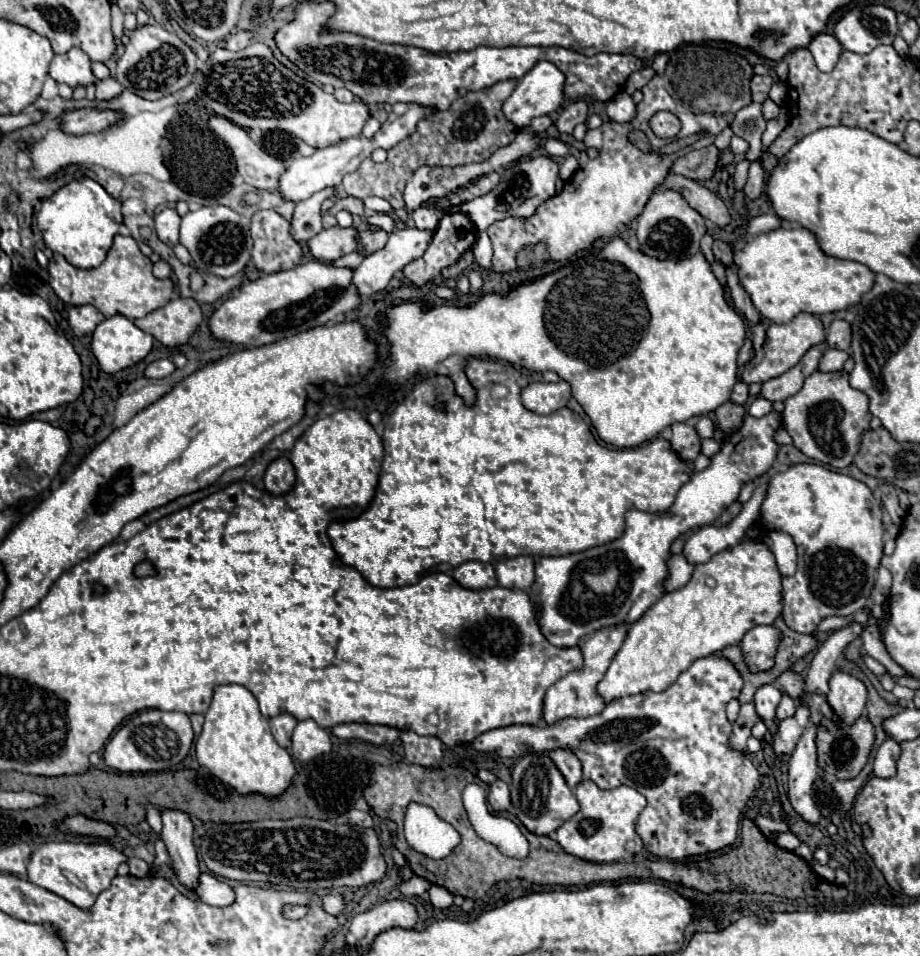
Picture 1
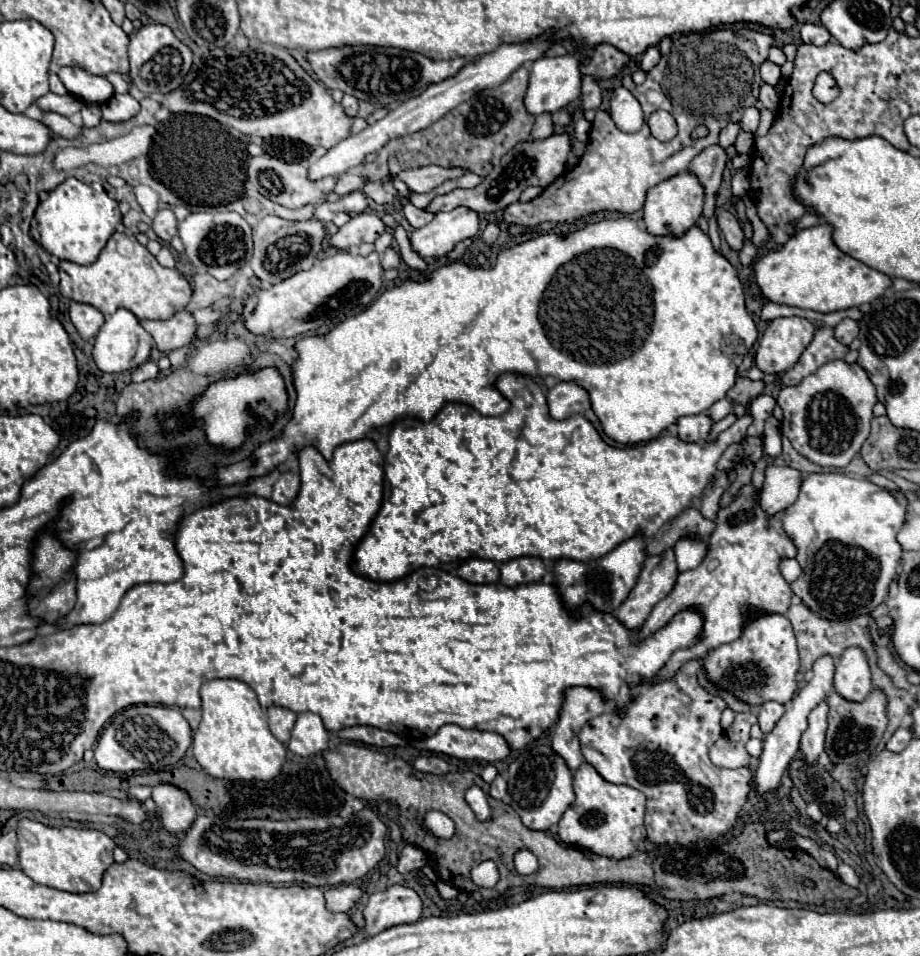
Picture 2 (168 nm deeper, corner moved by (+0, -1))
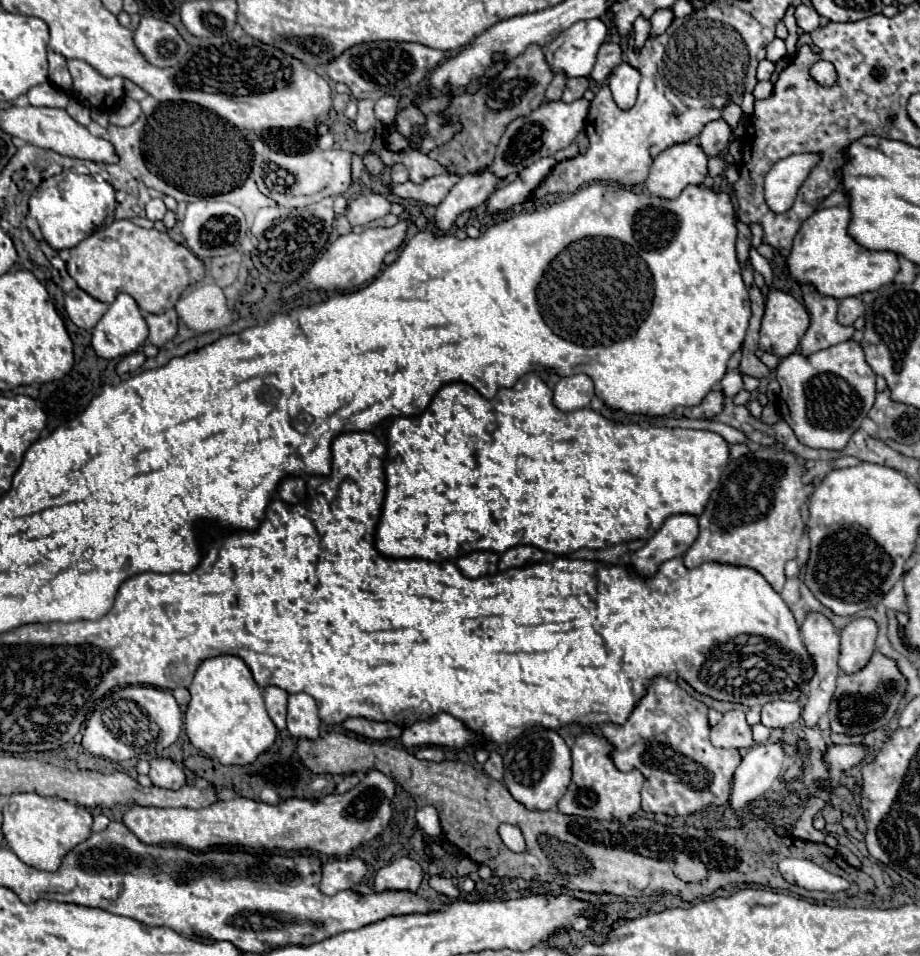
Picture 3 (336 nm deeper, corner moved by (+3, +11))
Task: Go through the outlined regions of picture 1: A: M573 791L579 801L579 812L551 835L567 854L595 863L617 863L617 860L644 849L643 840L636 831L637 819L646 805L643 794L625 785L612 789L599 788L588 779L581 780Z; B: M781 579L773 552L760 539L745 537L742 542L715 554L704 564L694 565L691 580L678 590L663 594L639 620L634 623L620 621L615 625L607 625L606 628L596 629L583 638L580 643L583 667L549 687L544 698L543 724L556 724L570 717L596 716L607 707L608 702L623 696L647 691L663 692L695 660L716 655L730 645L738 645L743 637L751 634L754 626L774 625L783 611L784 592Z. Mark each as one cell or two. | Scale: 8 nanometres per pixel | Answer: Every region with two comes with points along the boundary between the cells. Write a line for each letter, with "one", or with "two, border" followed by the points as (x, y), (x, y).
A: one
B: two, border (632, 623), (620, 648), (614, 654), (604, 675), (597, 684), (596, 690), (607, 702)

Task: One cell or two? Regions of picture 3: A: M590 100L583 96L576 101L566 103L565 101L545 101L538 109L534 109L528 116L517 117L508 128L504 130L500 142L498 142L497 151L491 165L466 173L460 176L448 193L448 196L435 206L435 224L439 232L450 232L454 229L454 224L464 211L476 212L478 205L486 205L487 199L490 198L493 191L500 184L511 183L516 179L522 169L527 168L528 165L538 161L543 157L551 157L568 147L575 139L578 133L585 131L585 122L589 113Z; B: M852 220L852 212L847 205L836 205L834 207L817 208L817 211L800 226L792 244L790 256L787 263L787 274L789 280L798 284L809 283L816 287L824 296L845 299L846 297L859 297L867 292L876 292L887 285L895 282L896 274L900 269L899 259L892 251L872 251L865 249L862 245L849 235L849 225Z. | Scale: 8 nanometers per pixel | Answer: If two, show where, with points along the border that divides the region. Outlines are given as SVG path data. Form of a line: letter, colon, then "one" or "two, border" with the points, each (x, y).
A: two, border (484, 168), (500, 177), (513, 172), (516, 173)
B: one

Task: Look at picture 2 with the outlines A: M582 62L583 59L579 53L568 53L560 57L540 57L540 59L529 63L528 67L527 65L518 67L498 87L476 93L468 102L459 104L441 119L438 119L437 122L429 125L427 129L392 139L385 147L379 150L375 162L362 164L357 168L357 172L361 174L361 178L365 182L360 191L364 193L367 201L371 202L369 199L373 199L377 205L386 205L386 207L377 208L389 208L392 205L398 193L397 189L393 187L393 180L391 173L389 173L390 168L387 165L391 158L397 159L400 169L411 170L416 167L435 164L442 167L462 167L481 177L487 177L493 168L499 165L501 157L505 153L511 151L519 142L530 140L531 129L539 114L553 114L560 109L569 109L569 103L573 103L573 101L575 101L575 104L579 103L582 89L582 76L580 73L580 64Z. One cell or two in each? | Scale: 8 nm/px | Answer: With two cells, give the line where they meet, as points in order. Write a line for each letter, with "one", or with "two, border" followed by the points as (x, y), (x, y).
A: two, border (528, 66), (528, 79), (522, 100), (524, 108), (535, 118)

